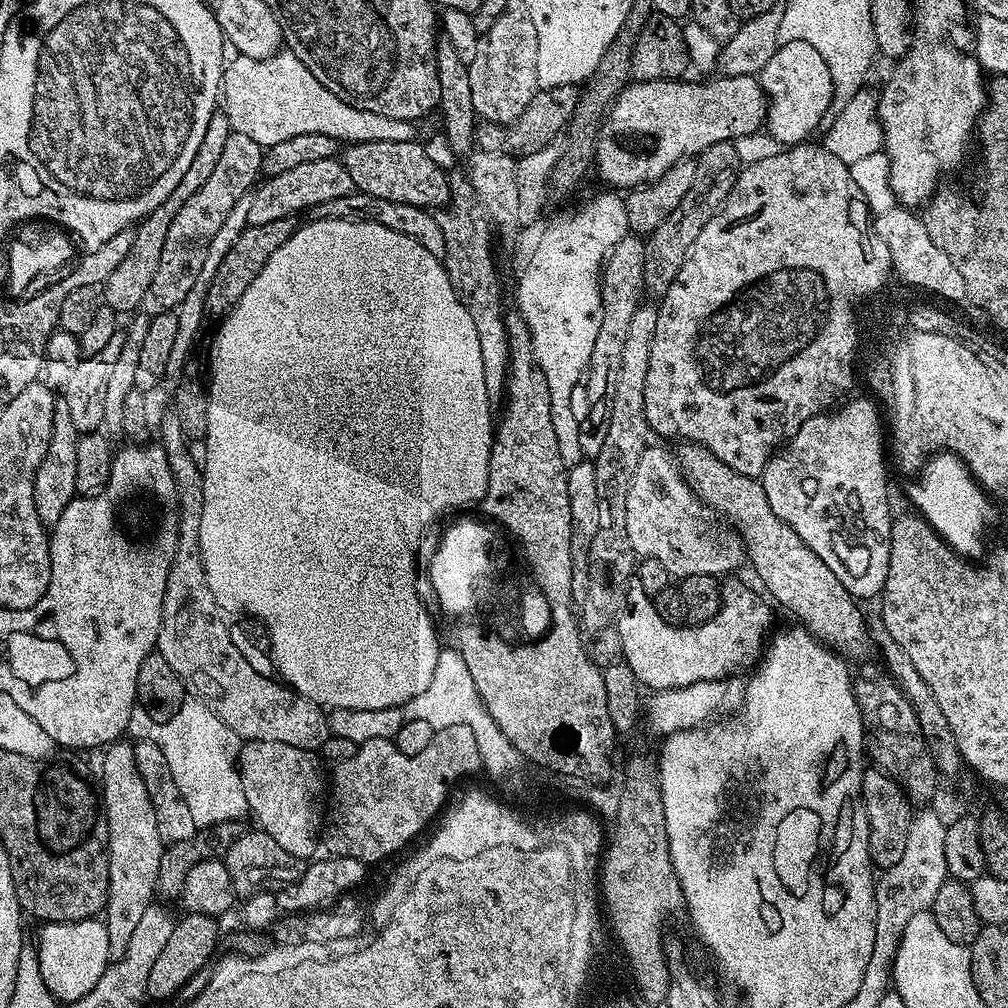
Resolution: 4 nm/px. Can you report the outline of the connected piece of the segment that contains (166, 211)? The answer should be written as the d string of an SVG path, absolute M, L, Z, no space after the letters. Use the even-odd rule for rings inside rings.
M222 110L213 112L210 122L206 122L206 134L202 134L202 142L198 146L198 154L194 154L194 162L190 162L190 170L182 174L182 182L174 186L174 194L162 202L162 206L155 208L150 215L144 217L134 228L134 243L126 254L126 258L117 268L114 274L110 274L108 281L102 285L102 300L107 307L114 309L118 314L132 314L145 299L149 299L154 273L158 271L158 262L162 262L162 246L166 243L166 230L170 230L170 222L178 215L178 210L186 206L186 201L206 183L206 178L214 170L222 150L226 147L226 138L232 133L230 118Z

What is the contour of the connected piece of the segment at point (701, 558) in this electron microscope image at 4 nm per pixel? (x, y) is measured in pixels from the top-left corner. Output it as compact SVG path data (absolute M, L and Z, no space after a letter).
M655 446L642 450L642 458L638 458L638 470L634 470L634 478L630 482L630 494L626 494L626 534L637 557L656 558L658 562L662 562L662 566L666 566L669 577L672 578L696 574L724 578L735 573L732 571L746 560L743 540L731 527L722 523L715 510L696 497L694 490L685 482L684 475L680 473L680 466L673 453Z

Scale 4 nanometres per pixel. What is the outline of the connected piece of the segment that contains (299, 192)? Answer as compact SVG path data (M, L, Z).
M322 158L322 162L306 162L303 166L286 170L277 176L267 177L251 193L248 223L261 224L286 220L295 217L297 215L295 212L307 213L322 202L334 202L334 198L348 196L353 191L350 174L346 174L346 166L339 159Z

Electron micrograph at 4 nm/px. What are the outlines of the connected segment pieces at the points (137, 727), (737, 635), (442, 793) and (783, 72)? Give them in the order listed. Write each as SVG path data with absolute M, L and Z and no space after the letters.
M186 698L182 706L178 706L178 714L161 724L152 720L145 708L137 706L130 714L127 735L154 742L158 750L162 750L166 766L170 766L170 774L174 774L174 782L197 829L249 815L237 768L242 741L239 734L230 730L230 726L226 726L226 722L222 722L222 718L218 718L203 700Z
M634 578L629 580L624 605L616 615L614 627L622 638L623 663L634 670L645 689L661 692L694 686L694 682L727 681L728 676L736 676L747 668L748 671L755 669L760 663L766 652L766 641L773 631L773 605L768 605L742 581L732 579L736 578L723 581L723 604L714 618L695 626L668 623L658 614L653 599L642 590L639 582Z
M446 724L420 754L407 756L399 752L392 740L374 738L359 745L354 758L341 760L333 768L336 769L332 774L330 772L330 811L322 829L323 847L328 847L331 855L358 858L365 865L372 866L375 860L384 860L399 848L406 847L432 819L435 821L441 815L440 807L448 800L448 791L463 776L472 776L476 771L479 773L482 765L478 742L474 742L470 726Z
M786 42L777 48L758 77L768 100L766 132L783 146L803 144L812 131L820 128L822 118L832 106L832 79L822 54L810 42Z

